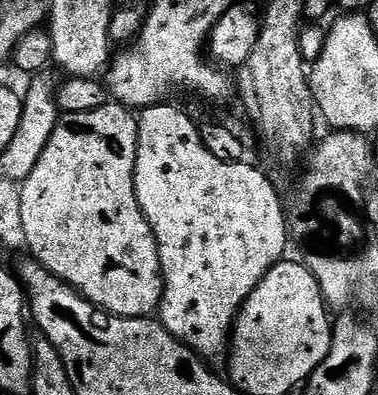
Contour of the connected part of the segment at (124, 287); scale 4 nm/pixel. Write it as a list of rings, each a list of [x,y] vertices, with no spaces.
[[[118,102],[102,104],[97,110],[89,110],[89,114],[60,115],[59,122],[55,125],[53,134],[49,138],[49,146],[45,146],[45,154],[41,154],[37,166],[33,166],[33,174],[29,174],[29,178],[22,181],[21,222],[23,223],[26,247],[31,247],[30,255],[38,260],[39,265],[43,268],[48,268],[58,280],[64,280],[69,287],[80,292],[95,307],[110,312],[112,316],[147,318],[159,311],[159,303],[163,297],[163,271],[159,265],[159,251],[157,242],[153,238],[153,230],[137,202],[135,163],[137,162],[138,137],[139,121],[136,113]]]

